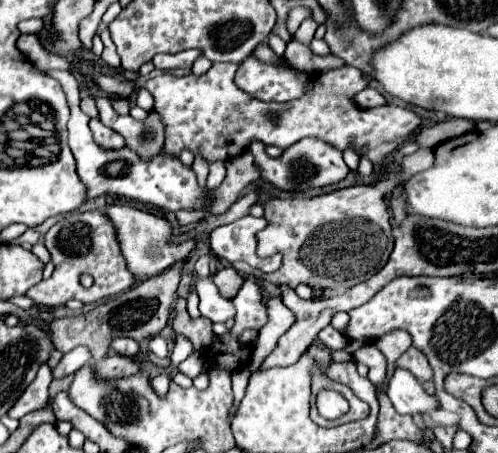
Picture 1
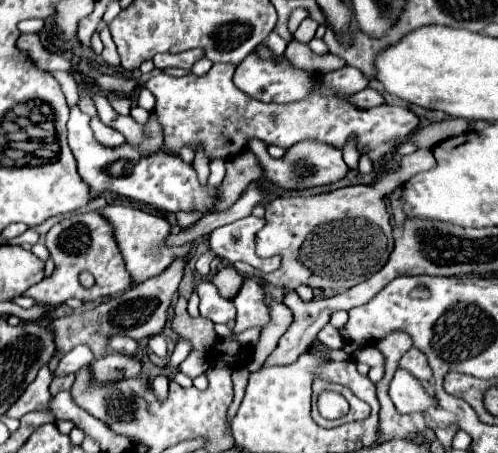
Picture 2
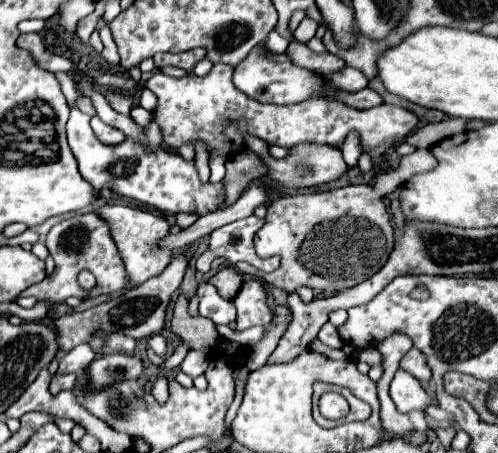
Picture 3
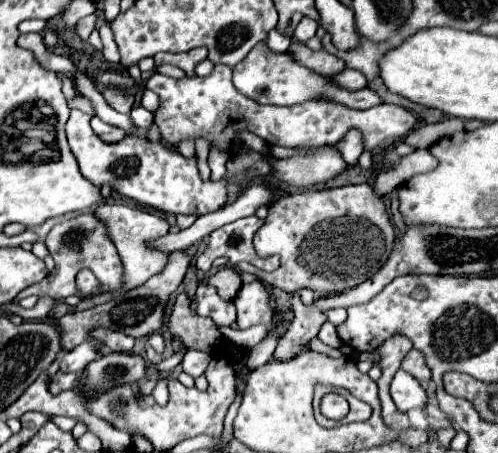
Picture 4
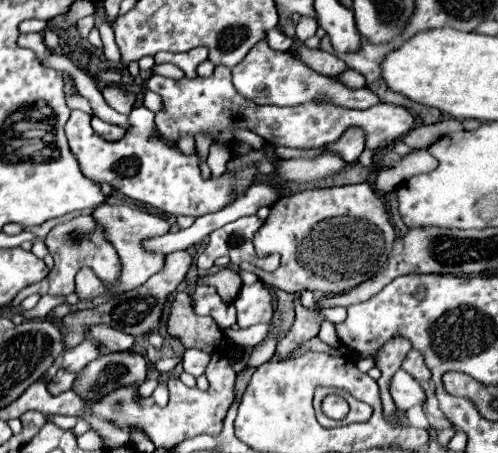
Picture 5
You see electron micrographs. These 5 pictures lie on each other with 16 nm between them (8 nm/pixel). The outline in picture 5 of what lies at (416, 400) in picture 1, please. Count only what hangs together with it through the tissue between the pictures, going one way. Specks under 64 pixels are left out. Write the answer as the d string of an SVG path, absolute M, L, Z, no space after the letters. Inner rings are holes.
M398 370L390 382L390 394L394 398L394 404L398 410L408 412L414 406L424 406L426 404L426 394L418 380L414 380L408 372Z

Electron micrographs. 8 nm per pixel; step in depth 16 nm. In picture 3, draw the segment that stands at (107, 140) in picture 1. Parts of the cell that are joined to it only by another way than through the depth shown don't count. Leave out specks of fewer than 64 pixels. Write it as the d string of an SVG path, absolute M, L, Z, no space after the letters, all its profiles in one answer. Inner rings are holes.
M94 116L90 124L92 124L92 130L94 130L96 138L98 138L102 144L106 144L106 146L118 146L118 144L124 142L124 134L122 134L120 130L116 130L116 128L106 126L104 122L100 122L98 116Z

